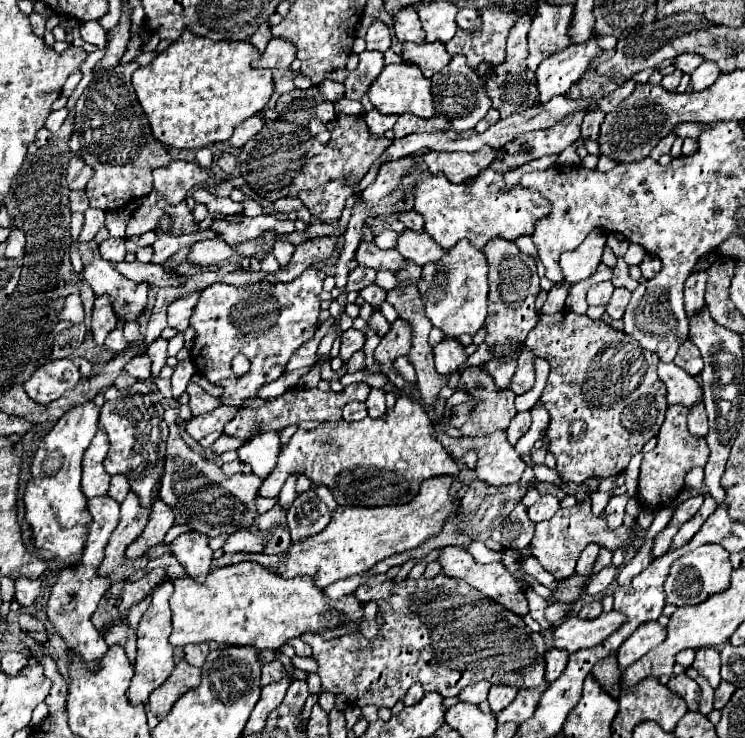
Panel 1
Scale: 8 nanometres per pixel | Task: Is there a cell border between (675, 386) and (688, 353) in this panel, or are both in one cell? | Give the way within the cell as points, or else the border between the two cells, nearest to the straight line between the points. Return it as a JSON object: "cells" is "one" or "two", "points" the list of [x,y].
{"cells":"two","points":[[673,362],[676,365],[678,365],[678,367],[684,369],[684,371],[687,371],[690,375],[695,376]]}

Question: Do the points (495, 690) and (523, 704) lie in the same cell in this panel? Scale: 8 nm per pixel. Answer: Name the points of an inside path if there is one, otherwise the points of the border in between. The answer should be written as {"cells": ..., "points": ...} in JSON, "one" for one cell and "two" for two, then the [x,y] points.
{"cells":"two","points":[[495,714],[509,707],[519,690]]}

